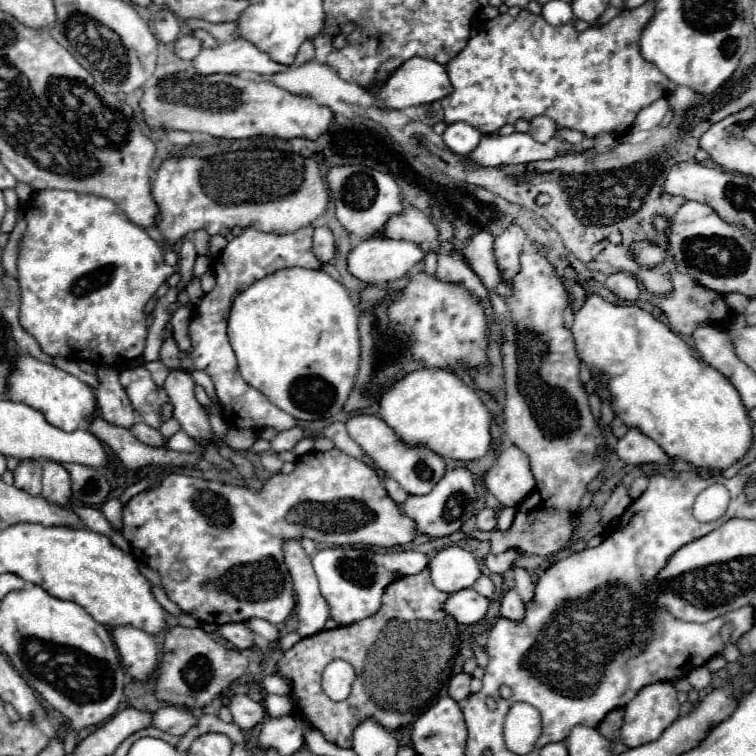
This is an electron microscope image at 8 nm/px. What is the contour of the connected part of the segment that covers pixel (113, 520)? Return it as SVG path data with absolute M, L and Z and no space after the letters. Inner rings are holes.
M110 498L110 500L106 500L106 502L100 506L100 510L106 514L108 522L110 522L110 524L114 524L114 528L116 528L116 530L120 530L120 518L122 518L122 502L120 502L118 498Z

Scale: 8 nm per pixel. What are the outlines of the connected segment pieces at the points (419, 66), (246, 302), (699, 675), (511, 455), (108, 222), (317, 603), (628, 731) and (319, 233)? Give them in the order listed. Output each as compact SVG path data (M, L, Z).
M414 56L406 60L402 66L398 66L384 82L374 82L370 88L366 88L370 96L374 98L374 104L378 108L388 108L388 110L404 110L410 106L420 106L426 102L436 102L442 100L452 92L452 84L448 80L448 74L442 64L434 60L426 60L420 56Z
M288 268L248 286L232 304L228 338L236 352L242 378L280 410L296 420L330 420L342 410L360 362L358 312L348 290L330 274L322 270Z
M694 668L690 674L688 674L688 682L696 688L696 690L702 690L710 684L710 672L708 668Z
M508 446L498 454L494 466L486 472L484 482L496 500L506 508L518 506L534 488L528 458L516 446Z
M40 190L26 208L28 230L20 242L18 282L22 290L20 326L34 336L40 348L56 358L112 364L142 356L146 342L146 304L156 290L176 272L164 262L164 248L144 228L132 224L126 214L106 198L64 190Z
M298 540L284 544L284 560L288 564L294 592L296 592L296 614L298 614L298 634L302 638L314 636L324 630L330 616L330 606L320 594L318 578L314 574L312 562Z
M656 682L650 686L644 686L636 698L624 708L624 722L620 728L620 740L628 746L628 748L636 748L642 746L646 742L656 740L676 718L680 716L680 704L676 700L676 690L670 682Z
M318 226L314 228L314 242L312 242L312 252L316 254L316 258L326 264L332 260L334 256L334 236L326 226Z

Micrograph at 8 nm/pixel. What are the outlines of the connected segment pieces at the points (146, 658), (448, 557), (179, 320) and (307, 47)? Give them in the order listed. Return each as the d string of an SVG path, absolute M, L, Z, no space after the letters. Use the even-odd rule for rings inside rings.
M120 626L112 632L126 672L136 680L148 680L158 668L158 644L154 636L134 626Z
M460 546L444 548L432 558L432 582L442 592L470 588L480 578L480 574L482 570L474 554Z
M180 306L174 316L172 316L172 338L176 340L178 348L182 352L190 352L192 350L192 342L190 342L190 334L188 334L188 326L190 326L190 310Z
M304 42L296 54L296 60L292 66L302 66L306 62L310 62L314 58L314 44L312 42Z

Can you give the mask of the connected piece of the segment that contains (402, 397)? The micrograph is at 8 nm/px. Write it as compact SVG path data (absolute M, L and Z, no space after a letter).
M422 368L396 382L380 400L382 420L408 444L424 444L454 460L476 460L490 450L490 410L476 390L448 368Z

